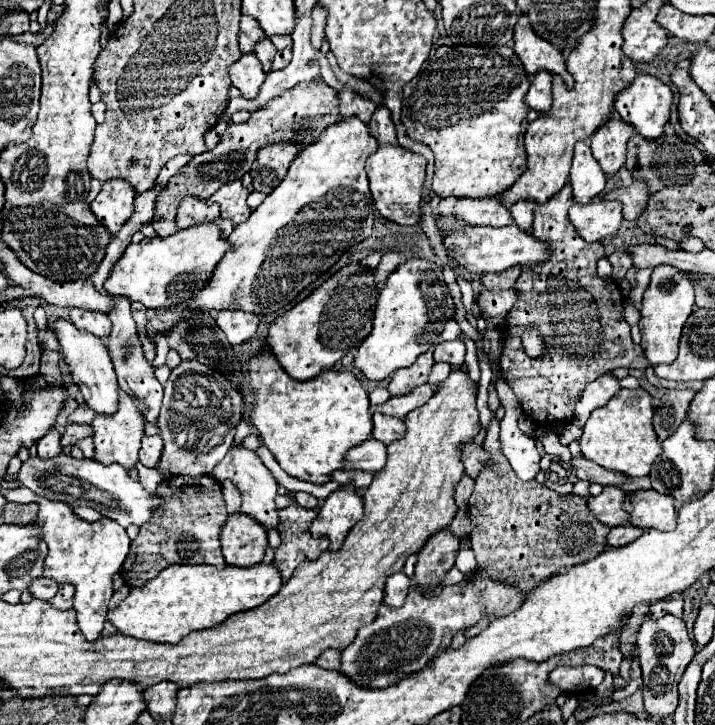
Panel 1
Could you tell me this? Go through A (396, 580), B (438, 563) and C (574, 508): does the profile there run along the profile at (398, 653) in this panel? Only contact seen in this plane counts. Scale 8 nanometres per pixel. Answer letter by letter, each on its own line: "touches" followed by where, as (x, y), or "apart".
A: touches (403, 602)
B: touches (419, 588)
C: touches (502, 581)

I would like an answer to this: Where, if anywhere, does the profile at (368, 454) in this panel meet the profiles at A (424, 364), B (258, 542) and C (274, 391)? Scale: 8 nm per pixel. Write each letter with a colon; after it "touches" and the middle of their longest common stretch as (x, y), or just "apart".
A: apart
B: apart
C: touches (351, 448)

